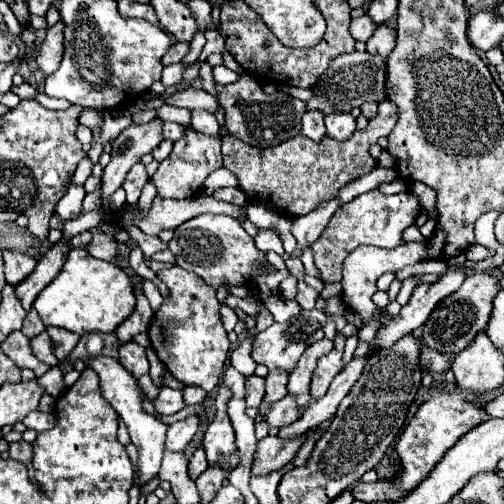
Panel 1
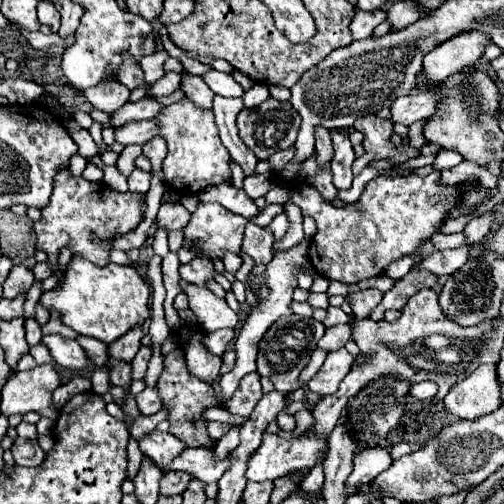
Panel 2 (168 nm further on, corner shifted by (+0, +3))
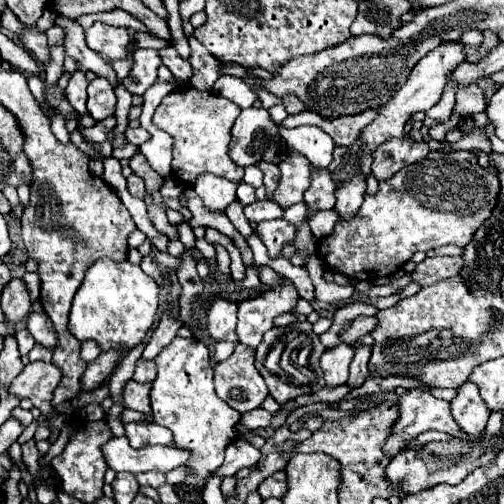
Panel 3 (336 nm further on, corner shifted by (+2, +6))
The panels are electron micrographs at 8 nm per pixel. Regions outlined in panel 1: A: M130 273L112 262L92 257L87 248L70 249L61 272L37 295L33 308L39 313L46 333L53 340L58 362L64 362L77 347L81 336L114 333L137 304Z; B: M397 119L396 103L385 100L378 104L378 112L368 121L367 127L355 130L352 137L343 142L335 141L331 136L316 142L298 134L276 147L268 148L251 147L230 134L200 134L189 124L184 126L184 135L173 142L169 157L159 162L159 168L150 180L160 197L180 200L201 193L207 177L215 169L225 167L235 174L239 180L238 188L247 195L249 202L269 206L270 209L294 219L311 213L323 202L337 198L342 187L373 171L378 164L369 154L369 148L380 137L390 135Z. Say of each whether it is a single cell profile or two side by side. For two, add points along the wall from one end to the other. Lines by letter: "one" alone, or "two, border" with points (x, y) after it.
A: two, border (46, 328), (50, 325), (60, 326), (76, 332), (80, 336)
B: two, border (222, 135), (221, 158), (224, 166)

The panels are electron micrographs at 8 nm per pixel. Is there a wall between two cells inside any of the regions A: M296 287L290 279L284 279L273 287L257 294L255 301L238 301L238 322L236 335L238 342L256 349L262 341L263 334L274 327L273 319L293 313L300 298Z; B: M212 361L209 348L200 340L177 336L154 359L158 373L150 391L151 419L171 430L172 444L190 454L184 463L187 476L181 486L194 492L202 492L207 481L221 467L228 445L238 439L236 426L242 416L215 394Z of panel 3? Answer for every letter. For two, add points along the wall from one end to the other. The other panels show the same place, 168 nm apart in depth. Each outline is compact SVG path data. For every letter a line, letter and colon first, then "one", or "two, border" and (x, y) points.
A: one
B: one

